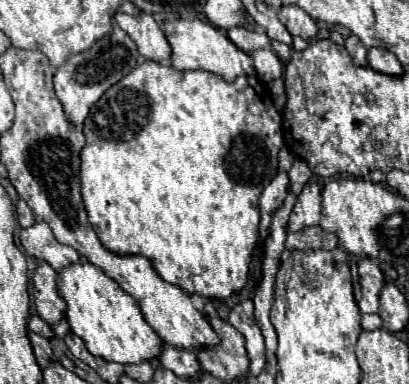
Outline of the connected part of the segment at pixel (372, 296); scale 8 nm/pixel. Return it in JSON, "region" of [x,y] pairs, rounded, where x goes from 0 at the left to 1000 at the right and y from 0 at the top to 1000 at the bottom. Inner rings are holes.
{"region":[[[885,672],[875,682],[875,714],[880,714],[875,734],[885,750],[885,781],[875,786],[880,813],[885,818],[919,813],[924,807],[924,771],[939,745],[939,719],[934,719],[929,698],[905,672]]]}

